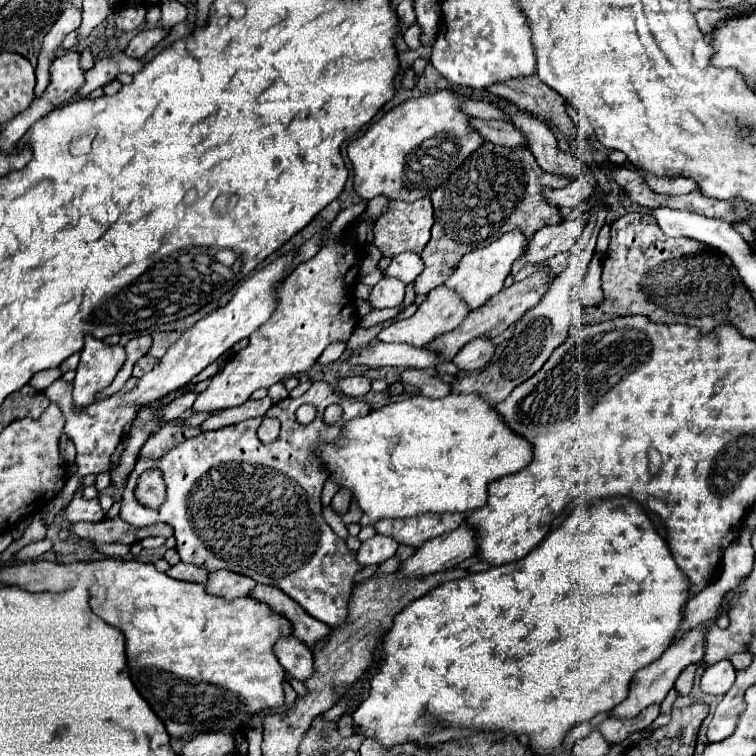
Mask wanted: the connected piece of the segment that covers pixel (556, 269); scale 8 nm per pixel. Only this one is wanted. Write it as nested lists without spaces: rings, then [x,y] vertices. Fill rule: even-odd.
[[[567,252],[553,256],[553,258],[551,258],[549,262],[545,262],[543,266],[547,266],[547,264],[549,264],[549,268],[551,268],[551,272],[553,272],[553,274],[563,272],[563,266],[567,266]]]

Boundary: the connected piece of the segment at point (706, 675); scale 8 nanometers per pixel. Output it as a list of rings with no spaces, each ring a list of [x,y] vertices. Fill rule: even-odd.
[[[721,660],[709,666],[701,676],[701,690],[707,694],[727,694],[735,684],[735,668],[729,660]]]

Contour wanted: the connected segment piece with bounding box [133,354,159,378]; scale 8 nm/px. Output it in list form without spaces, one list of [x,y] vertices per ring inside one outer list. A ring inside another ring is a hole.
[[[143,356],[137,364],[135,364],[135,368],[133,368],[133,376],[137,376],[137,378],[141,378],[147,370],[151,370],[151,366],[155,366],[155,362],[159,362],[157,358],[153,358],[153,356]]]

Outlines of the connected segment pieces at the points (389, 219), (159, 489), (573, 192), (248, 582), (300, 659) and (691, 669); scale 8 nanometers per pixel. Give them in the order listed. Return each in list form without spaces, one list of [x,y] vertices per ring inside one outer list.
[[[419,198],[419,202],[397,202],[391,200],[389,202],[389,210],[385,214],[381,214],[375,220],[375,238],[373,244],[383,252],[383,256],[397,256],[401,252],[423,252],[425,244],[431,238],[431,226],[433,226],[433,206],[431,200]]]
[[[145,470],[137,484],[137,500],[141,504],[149,504],[149,508],[159,508],[163,498],[167,498],[167,486],[163,482],[161,470]]]
[[[581,176],[573,180],[569,186],[561,189],[543,189],[543,196],[551,206],[557,208],[579,208],[591,198],[591,182]]]
[[[219,570],[219,572],[209,574],[209,582],[205,586],[207,586],[207,592],[211,592],[211,594],[223,596],[227,600],[235,600],[241,596],[249,596],[253,592],[255,584],[257,582],[247,578],[247,576],[227,572],[227,570]]]
[[[295,636],[281,638],[275,644],[275,654],[281,662],[281,666],[289,672],[289,676],[305,682],[313,674],[313,654],[311,650],[299,642]]]
[[[691,664],[691,666],[687,666],[687,668],[681,672],[681,676],[677,678],[675,690],[677,690],[679,696],[689,696],[691,688],[693,688],[693,680],[695,680],[695,670],[697,670],[697,666]]]

